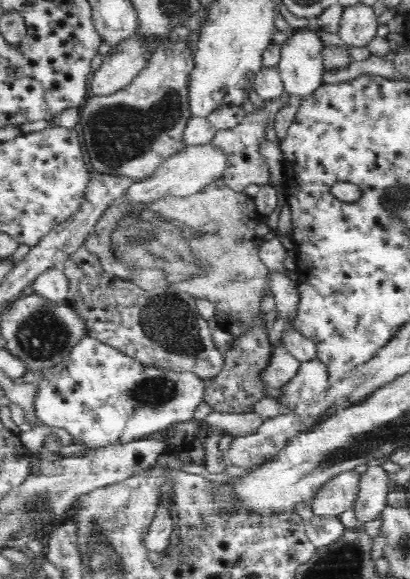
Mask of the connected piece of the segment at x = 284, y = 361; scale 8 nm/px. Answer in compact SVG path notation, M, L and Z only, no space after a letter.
M280 344L276 351L272 351L269 364L263 369L264 384L281 389L297 374L301 363Z

